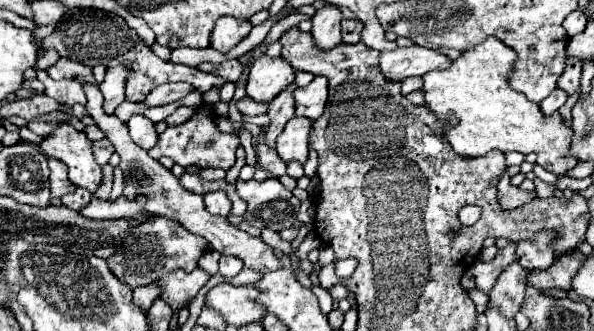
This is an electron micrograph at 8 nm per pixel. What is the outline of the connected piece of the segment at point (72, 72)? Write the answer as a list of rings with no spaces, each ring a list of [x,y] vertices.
[[[59,58],[53,66],[47,68],[47,74],[53,80],[59,80],[59,78],[77,78],[77,74],[89,74],[89,78],[93,78],[93,72],[91,72],[89,66],[83,66],[79,62],[69,60],[69,58]]]

